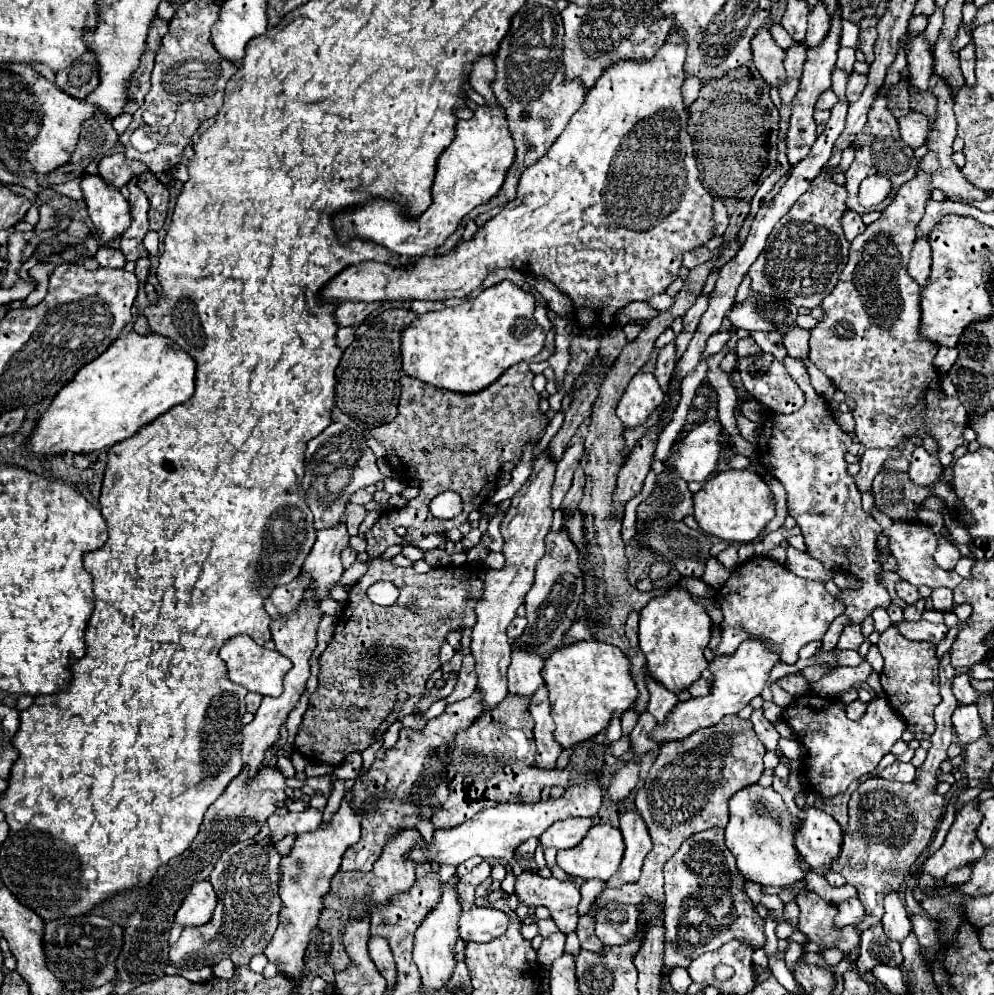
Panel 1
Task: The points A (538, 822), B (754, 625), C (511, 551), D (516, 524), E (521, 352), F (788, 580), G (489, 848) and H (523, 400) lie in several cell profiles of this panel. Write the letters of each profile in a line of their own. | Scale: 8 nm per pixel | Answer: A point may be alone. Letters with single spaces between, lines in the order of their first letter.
A G
B F
C D
E
H

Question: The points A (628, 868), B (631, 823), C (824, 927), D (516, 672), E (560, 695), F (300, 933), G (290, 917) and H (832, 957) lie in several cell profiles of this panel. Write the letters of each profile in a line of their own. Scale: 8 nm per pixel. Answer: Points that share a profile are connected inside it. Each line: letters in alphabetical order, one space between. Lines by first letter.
A B
C
D
E
F G
H

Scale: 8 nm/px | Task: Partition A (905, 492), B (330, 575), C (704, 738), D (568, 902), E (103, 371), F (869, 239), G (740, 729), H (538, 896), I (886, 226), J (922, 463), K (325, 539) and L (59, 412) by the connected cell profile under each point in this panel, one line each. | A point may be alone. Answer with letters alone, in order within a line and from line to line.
A
B K
C G
D H
E L
F I
J

